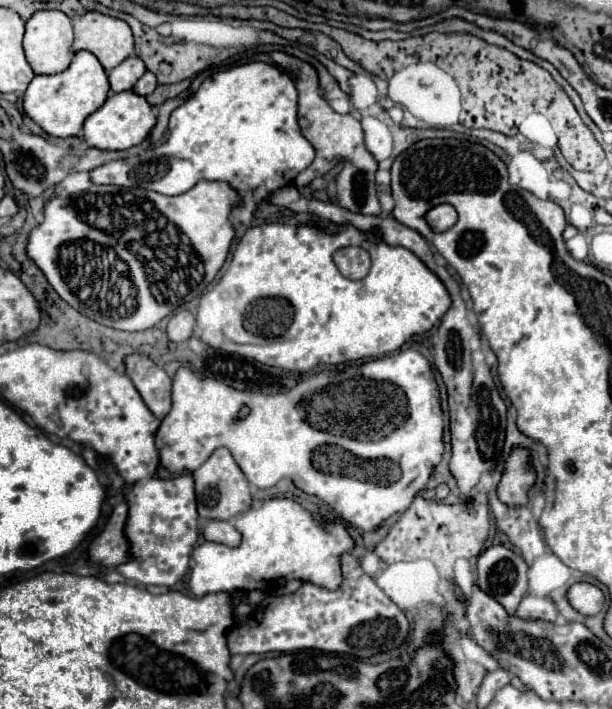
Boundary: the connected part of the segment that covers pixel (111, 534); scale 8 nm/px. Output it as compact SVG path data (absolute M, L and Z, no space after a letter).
M119 503L101 535L97 535L89 547L89 557L103 565L121 565L131 561L129 541L125 537L125 521L127 521L127 503Z

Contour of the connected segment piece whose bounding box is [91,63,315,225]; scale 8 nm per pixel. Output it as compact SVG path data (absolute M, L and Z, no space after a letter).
M247 63L234 65L207 77L197 93L177 107L169 117L169 137L161 149L159 159L135 163L133 161L111 161L91 171L91 179L97 185L123 185L123 187L145 187L161 195L181 195L189 191L197 181L223 181L229 183L241 197L239 207L231 211L243 225L249 225L254 213L277 189L291 185L293 179L307 169L315 159L315 149L297 125L297 89L291 77L267 63Z

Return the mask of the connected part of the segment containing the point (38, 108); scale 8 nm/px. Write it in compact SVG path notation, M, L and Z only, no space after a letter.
M79 51L65 71L55 75L35 75L25 91L23 109L37 125L43 127L45 133L53 137L81 137L83 121L105 103L107 95L109 81L105 69L93 53Z

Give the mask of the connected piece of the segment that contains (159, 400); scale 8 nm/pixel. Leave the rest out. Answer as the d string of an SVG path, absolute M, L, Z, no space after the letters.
M129 355L125 365L145 405L157 419L163 419L171 409L171 377L143 355Z

